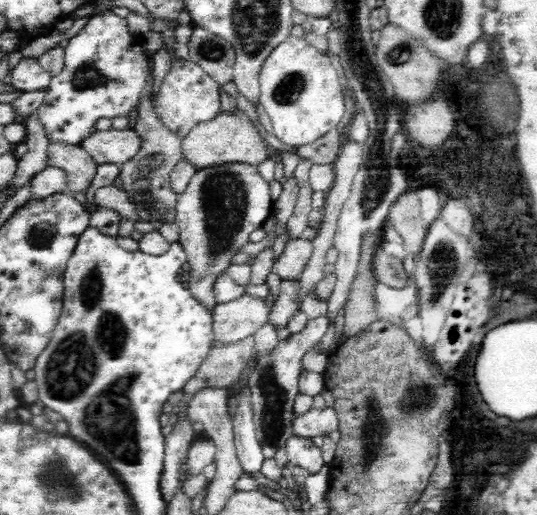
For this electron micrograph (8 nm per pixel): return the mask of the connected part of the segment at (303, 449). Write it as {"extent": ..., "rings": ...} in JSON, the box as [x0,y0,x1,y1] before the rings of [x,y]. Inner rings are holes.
{"extent":[284,434,324,474],"rings":[[[295,434],[288,438],[284,449],[289,465],[301,466],[309,470],[310,474],[319,472],[324,465],[321,449],[309,438],[301,438]]]}

